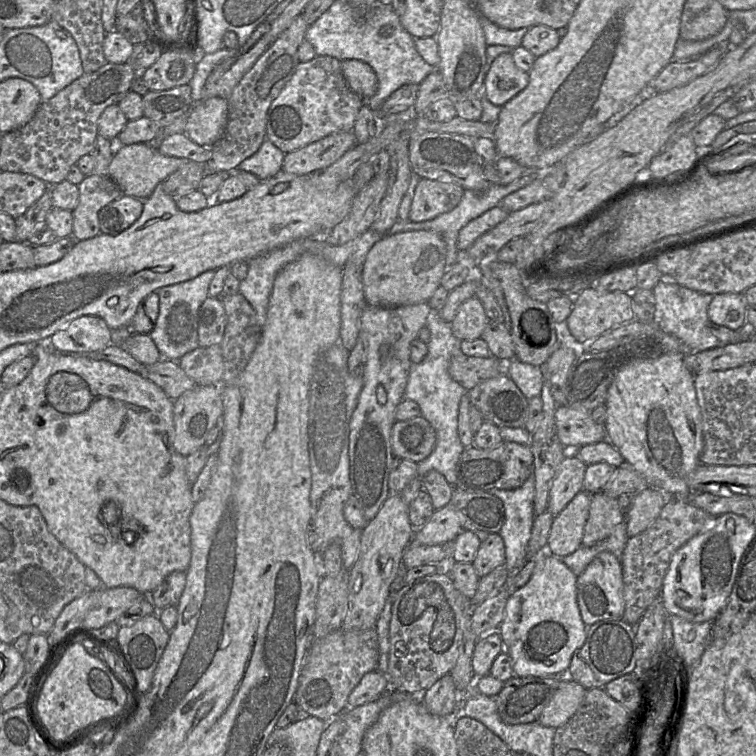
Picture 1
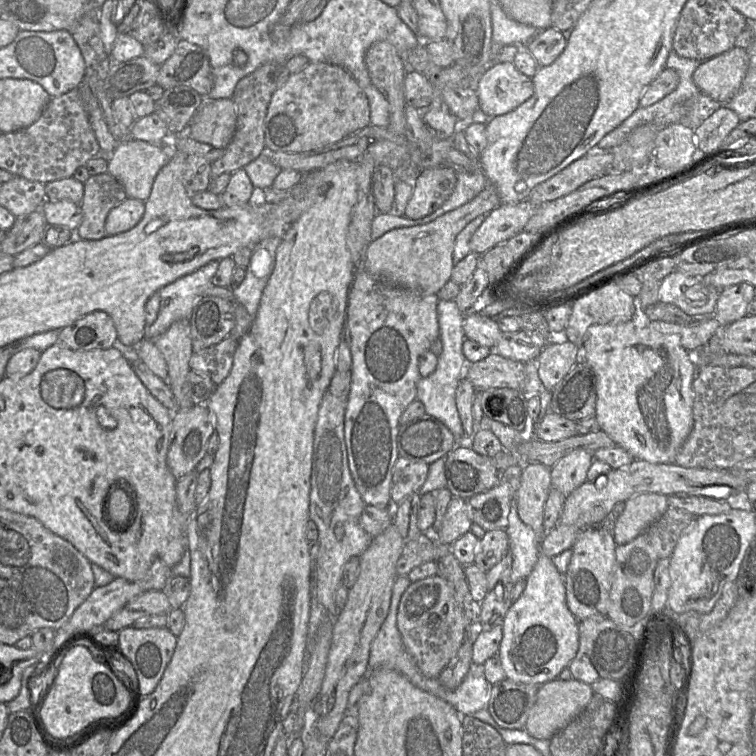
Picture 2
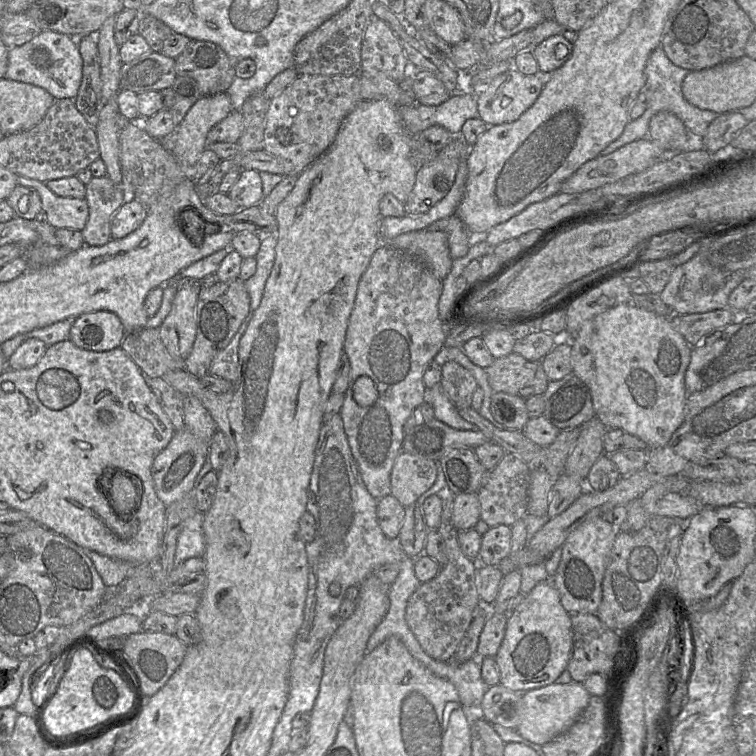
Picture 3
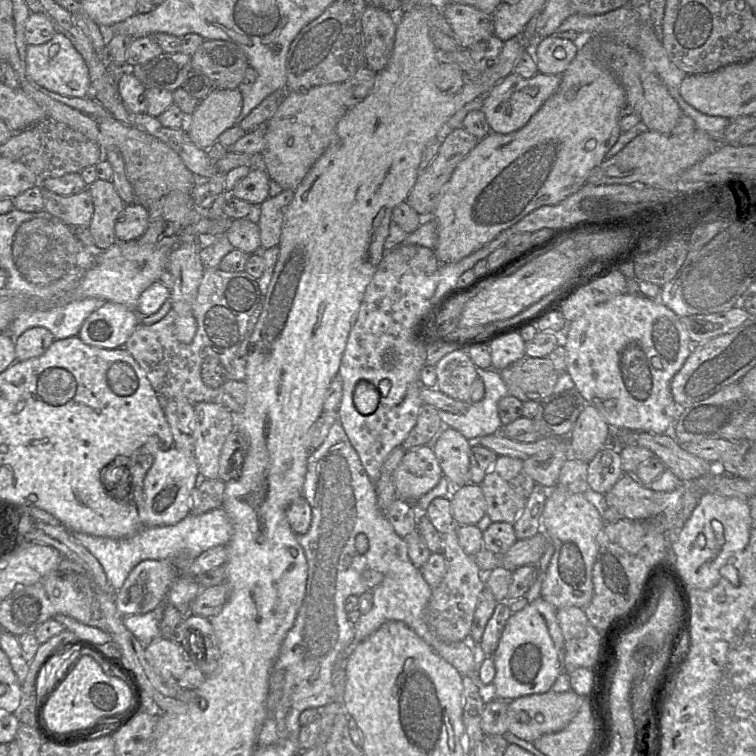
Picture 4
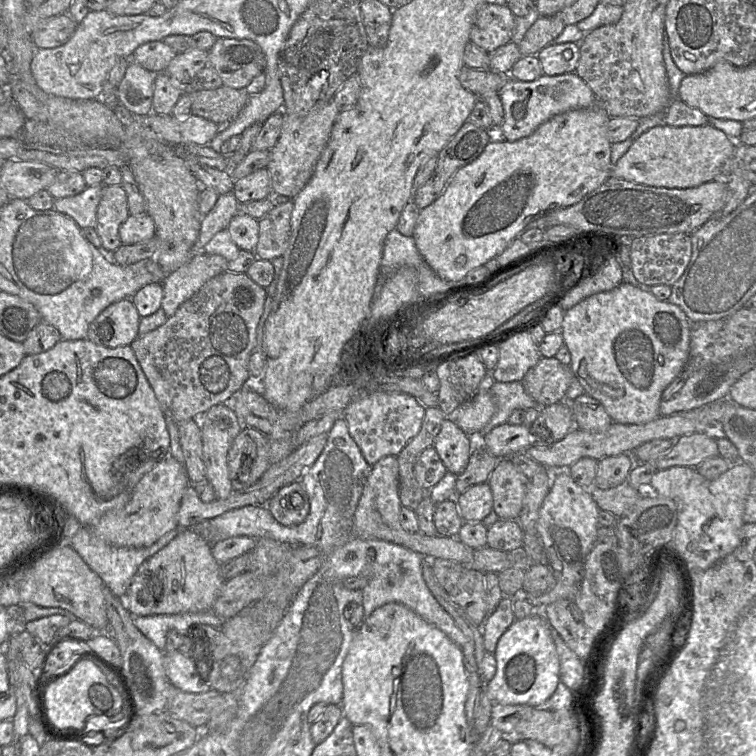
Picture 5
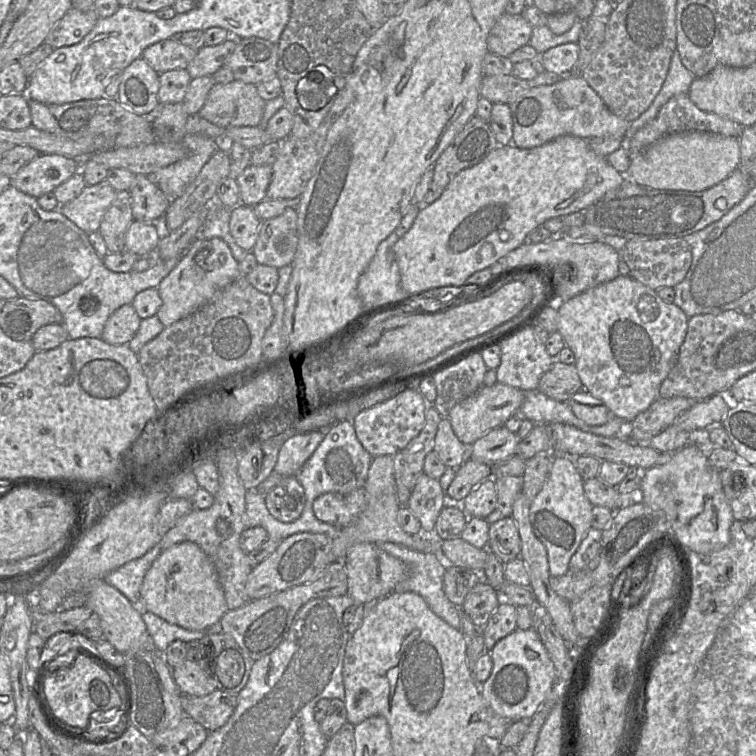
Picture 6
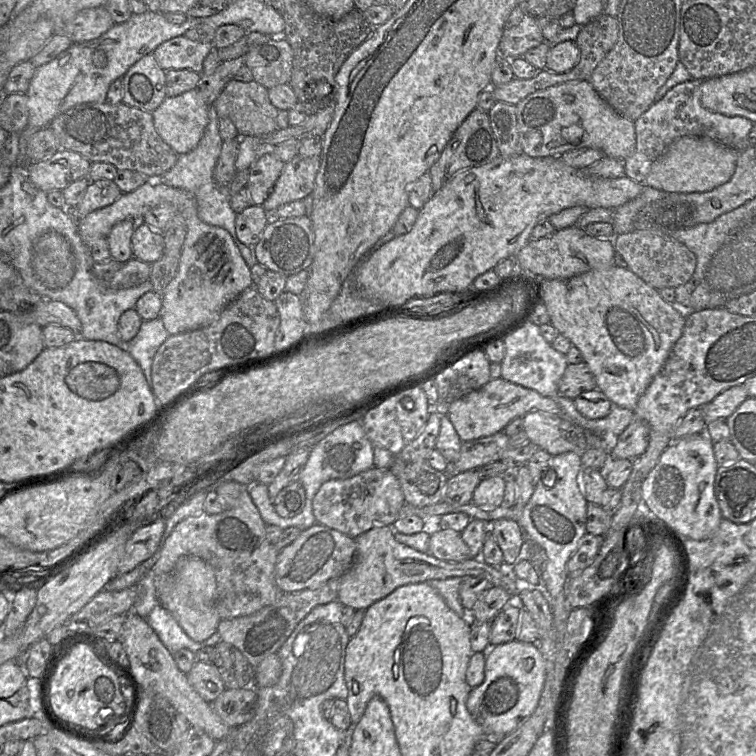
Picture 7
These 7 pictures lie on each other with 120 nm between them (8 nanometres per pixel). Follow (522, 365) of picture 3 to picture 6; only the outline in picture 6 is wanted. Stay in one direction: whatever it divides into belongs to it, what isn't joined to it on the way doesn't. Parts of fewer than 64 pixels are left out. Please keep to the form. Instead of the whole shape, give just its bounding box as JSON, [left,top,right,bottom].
[538,360,583,403]

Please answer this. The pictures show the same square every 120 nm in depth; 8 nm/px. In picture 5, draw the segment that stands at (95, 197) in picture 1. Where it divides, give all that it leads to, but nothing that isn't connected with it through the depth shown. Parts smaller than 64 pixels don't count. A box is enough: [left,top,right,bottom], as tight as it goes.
[96,185,129,255]

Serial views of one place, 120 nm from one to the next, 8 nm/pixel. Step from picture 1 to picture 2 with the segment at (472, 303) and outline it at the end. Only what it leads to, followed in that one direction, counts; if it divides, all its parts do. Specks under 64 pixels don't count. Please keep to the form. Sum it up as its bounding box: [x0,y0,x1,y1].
[463,310,502,348]

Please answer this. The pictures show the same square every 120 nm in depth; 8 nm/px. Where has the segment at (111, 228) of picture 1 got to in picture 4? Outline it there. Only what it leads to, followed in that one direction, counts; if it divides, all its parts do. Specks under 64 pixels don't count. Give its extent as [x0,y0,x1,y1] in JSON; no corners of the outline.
[114,202,148,242]

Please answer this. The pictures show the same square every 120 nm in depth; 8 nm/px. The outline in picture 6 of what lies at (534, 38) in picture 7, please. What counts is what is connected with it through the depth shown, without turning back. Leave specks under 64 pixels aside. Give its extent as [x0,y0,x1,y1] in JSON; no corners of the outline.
[488,13,533,58]

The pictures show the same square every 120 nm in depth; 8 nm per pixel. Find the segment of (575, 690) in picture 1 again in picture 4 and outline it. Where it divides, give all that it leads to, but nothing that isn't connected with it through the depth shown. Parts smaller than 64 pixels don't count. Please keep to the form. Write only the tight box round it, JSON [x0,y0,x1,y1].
[507,690,583,743]

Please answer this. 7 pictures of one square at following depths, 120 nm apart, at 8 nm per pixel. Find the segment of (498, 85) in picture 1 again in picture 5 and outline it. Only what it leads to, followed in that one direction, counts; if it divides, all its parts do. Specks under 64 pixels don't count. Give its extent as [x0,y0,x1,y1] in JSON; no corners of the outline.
[498,73,598,141]

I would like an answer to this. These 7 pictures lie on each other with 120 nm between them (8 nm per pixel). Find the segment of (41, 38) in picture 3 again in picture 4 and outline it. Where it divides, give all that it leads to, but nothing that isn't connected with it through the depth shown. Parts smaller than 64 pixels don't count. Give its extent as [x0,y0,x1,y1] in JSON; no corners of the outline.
[26,33,91,98]

